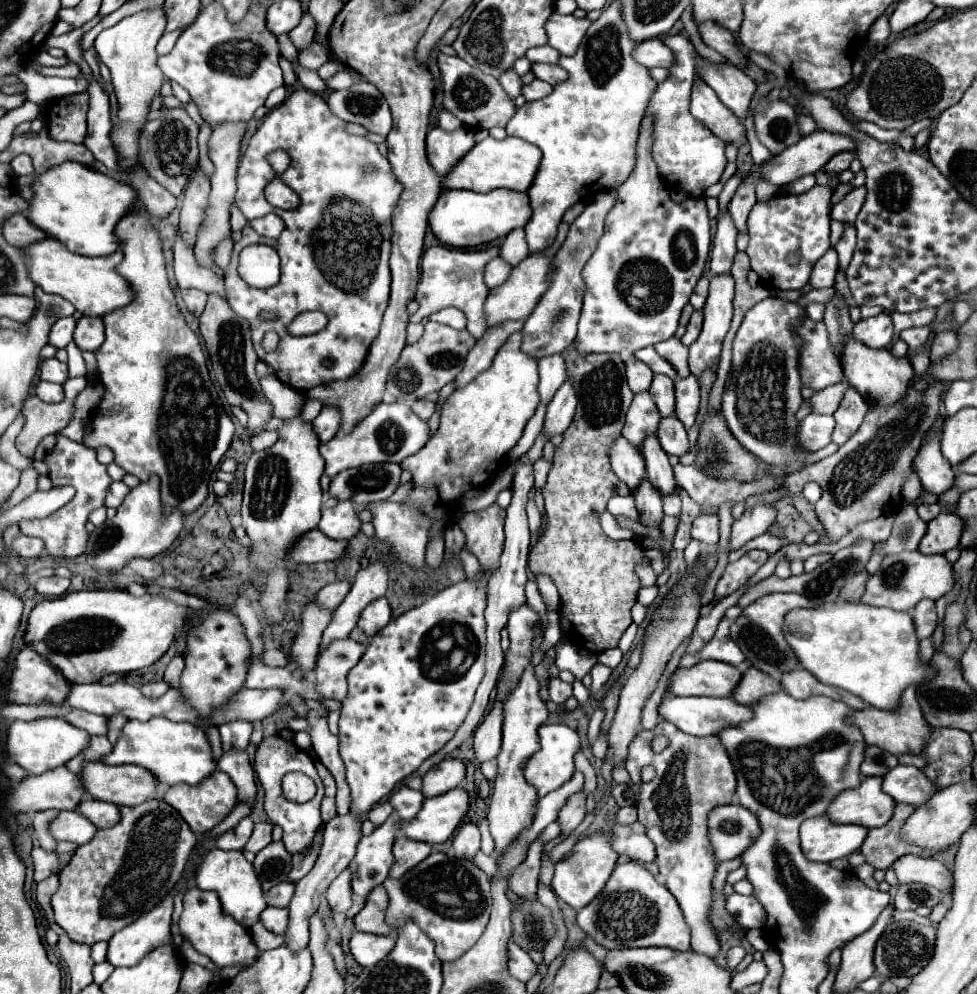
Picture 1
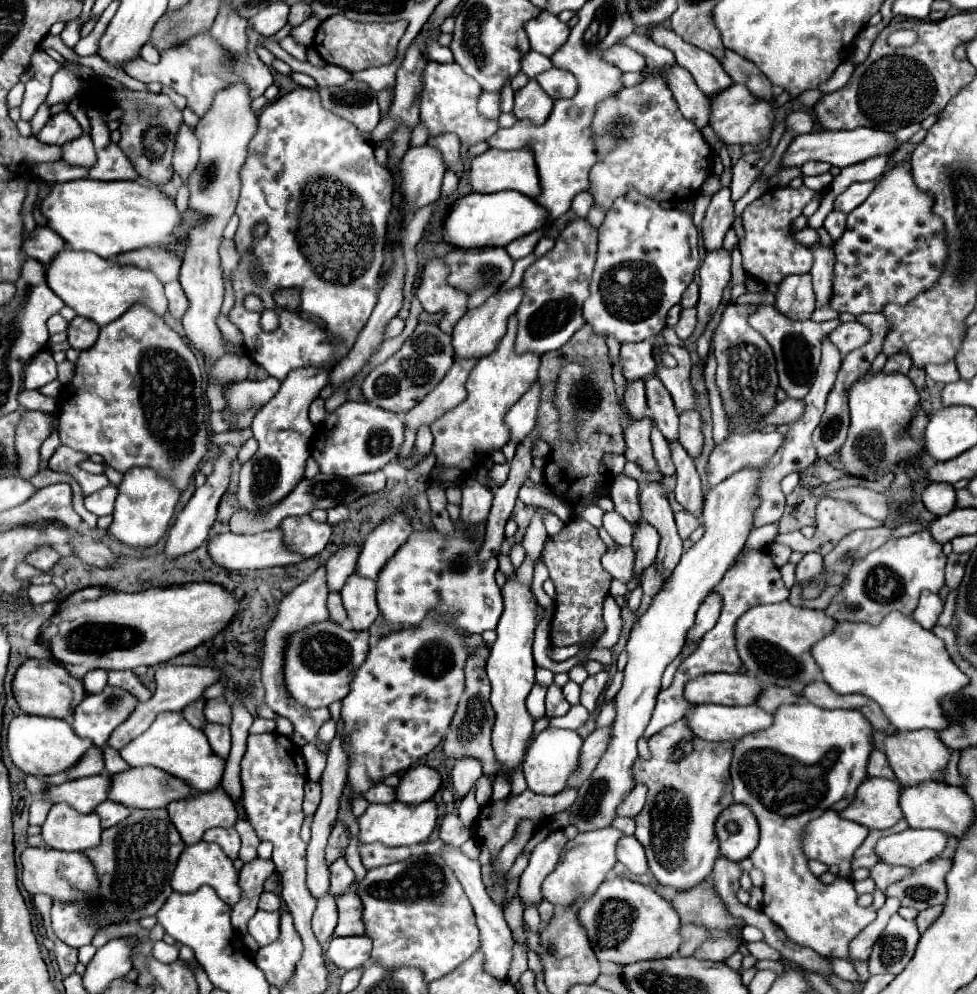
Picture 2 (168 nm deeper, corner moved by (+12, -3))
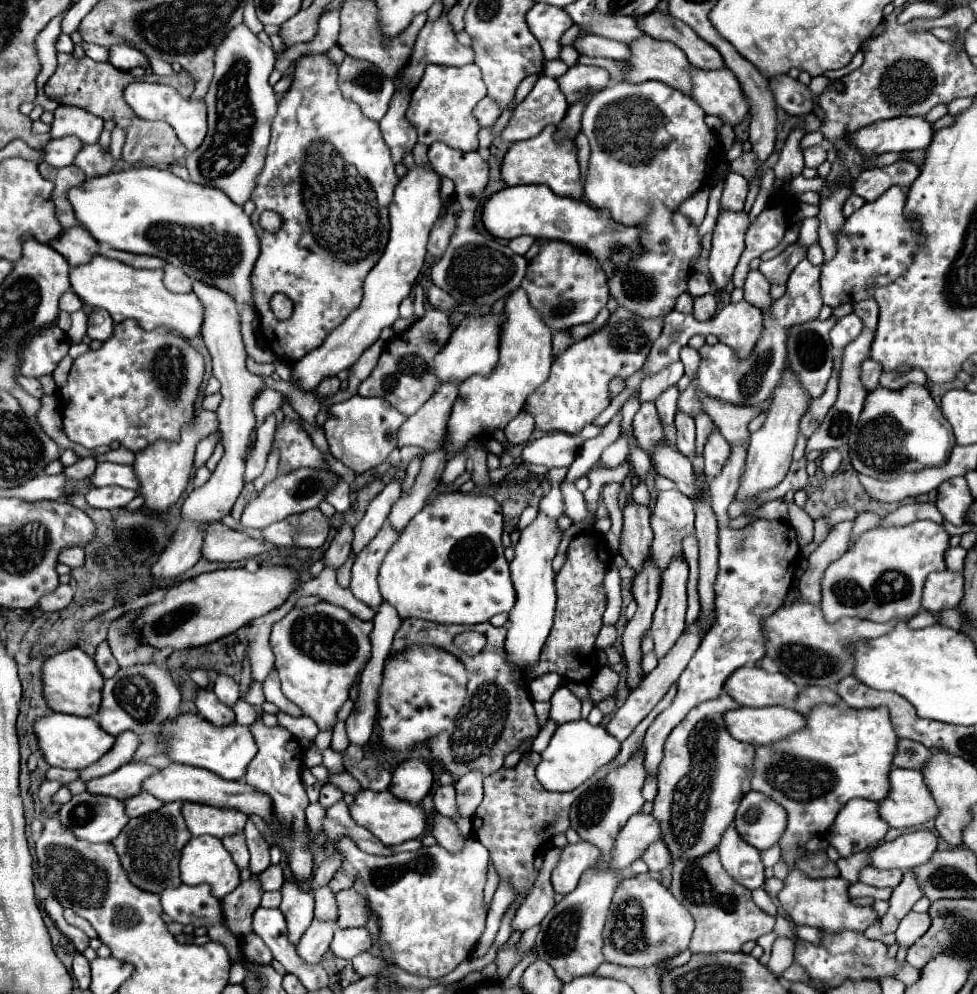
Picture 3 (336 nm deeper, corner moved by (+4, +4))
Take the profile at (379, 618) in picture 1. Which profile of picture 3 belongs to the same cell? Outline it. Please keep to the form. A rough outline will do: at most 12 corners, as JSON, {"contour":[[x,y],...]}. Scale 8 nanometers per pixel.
{"contour":[[384,525],[352,565],[350,591],[378,609],[378,569],[396,541]]}

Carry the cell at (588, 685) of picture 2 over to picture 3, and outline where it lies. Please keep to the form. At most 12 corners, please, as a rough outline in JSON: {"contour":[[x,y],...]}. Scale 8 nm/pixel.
{"contour":[[608,665],[598,667],[588,683],[590,699],[600,701],[614,695],[618,673]]}

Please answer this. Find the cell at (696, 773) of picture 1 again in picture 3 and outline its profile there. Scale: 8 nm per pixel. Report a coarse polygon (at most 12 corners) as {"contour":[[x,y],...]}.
{"contour":[[728,695],[664,745],[652,817],[674,859],[718,849],[752,777]]}

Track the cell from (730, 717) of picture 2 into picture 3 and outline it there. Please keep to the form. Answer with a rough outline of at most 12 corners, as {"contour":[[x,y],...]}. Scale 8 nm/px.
{"contour":[[738,707],[724,713],[728,733],[750,745],[804,727],[788,707]]}

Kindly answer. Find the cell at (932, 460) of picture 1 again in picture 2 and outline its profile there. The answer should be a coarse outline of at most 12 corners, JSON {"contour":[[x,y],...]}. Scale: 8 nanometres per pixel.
{"contour":[[936,482],[924,488],[928,512],[944,516],[954,510],[954,486]]}

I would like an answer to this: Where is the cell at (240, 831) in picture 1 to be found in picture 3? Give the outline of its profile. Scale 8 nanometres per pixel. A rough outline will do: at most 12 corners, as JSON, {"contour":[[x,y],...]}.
{"contour":[[244,835],[224,837],[240,869],[248,867],[248,847]]}

